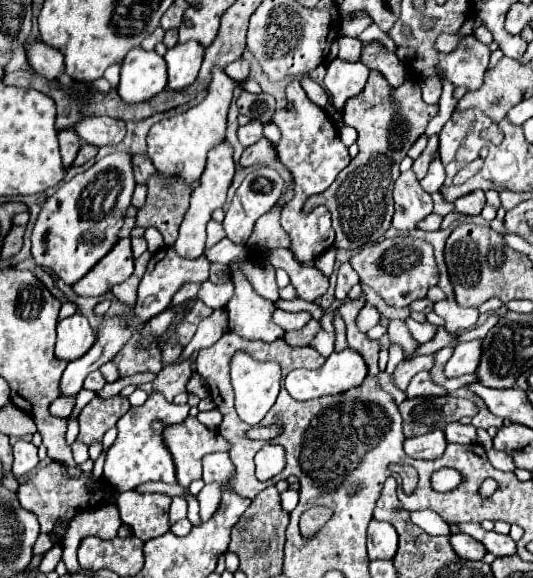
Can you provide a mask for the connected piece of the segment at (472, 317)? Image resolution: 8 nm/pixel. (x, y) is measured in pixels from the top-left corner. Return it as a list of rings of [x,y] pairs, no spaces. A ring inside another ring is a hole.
[[[442,300],[434,304],[434,312],[444,318],[446,330],[466,330],[478,322],[478,308],[464,308],[456,300]]]

